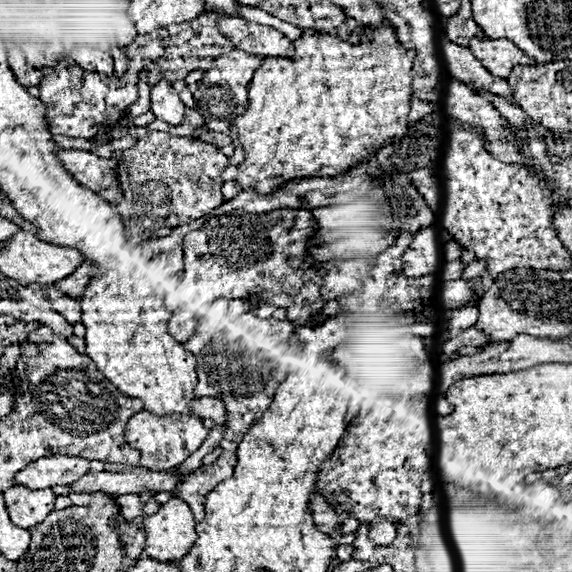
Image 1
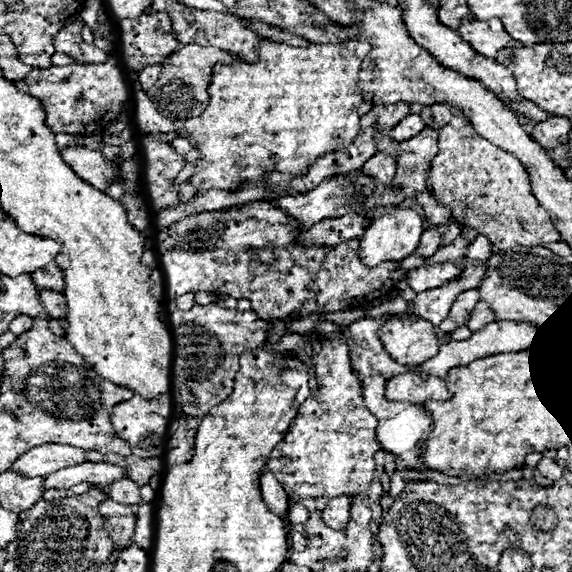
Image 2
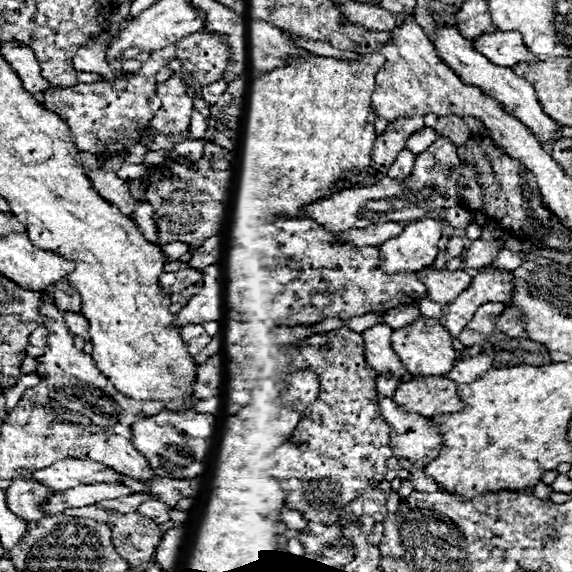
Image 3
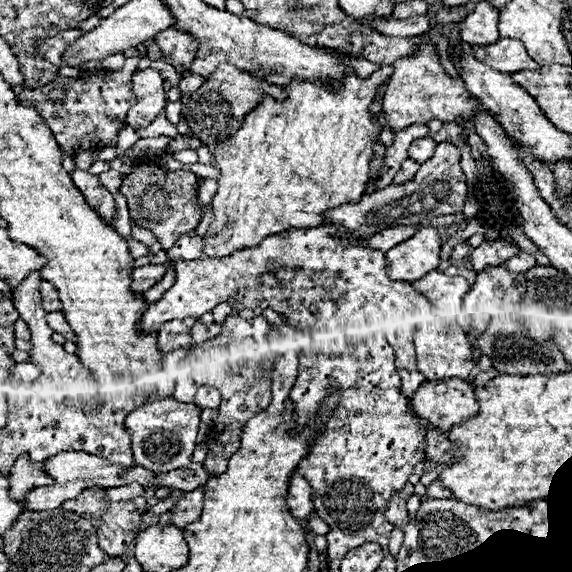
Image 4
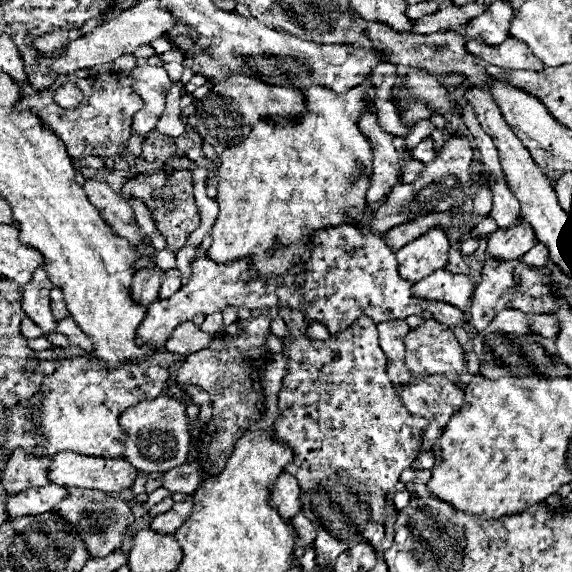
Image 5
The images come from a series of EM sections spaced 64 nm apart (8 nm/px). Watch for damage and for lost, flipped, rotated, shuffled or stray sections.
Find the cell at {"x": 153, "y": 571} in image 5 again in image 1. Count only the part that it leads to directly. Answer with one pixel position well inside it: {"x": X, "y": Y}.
{"x": 171, "y": 533}

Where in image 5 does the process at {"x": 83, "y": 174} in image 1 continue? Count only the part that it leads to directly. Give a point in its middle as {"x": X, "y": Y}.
{"x": 118, "y": 214}

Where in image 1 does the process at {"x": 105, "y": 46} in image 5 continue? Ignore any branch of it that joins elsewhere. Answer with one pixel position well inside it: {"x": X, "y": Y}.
{"x": 169, "y": 2}

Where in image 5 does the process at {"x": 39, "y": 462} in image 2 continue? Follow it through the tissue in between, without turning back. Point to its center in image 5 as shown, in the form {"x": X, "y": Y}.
{"x": 113, "y": 475}

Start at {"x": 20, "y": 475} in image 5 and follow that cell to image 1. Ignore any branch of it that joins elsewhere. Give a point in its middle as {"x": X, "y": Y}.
{"x": 27, "y": 507}

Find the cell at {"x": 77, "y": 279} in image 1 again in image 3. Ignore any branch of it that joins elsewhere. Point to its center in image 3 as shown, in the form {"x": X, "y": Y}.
{"x": 69, "y": 301}

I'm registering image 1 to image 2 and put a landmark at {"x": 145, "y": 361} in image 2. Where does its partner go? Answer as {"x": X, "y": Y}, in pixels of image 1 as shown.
{"x": 159, "y": 374}

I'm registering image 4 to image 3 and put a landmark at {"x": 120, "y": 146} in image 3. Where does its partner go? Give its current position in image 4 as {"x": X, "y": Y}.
{"x": 96, "y": 139}

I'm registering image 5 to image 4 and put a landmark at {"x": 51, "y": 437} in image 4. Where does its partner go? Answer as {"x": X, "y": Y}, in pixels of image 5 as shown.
{"x": 43, "y": 438}

